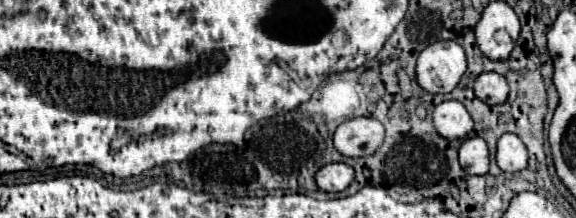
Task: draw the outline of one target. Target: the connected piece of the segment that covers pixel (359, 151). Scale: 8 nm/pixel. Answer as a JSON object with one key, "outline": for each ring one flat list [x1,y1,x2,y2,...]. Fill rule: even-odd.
{"outline":[[352,118,334,132,334,146,344,156,372,156,384,142,384,126,374,118]]}

